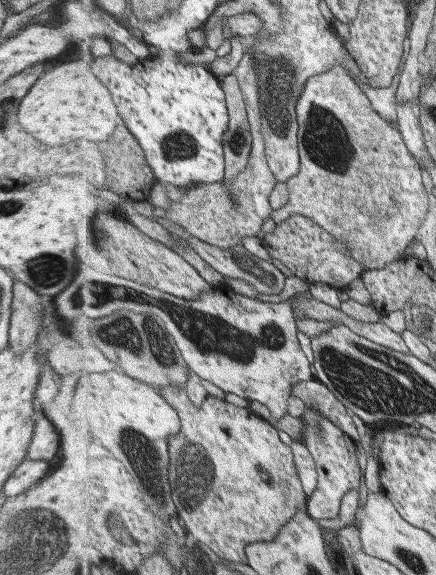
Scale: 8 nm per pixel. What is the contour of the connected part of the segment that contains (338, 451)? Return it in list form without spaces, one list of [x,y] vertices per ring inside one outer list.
[[[310,407],[301,418],[305,424],[302,438],[318,467],[318,486],[306,501],[306,510],[309,517],[327,523],[339,519],[344,497],[347,493],[359,489],[364,468],[359,467],[358,447],[355,447],[355,440],[338,425]]]

